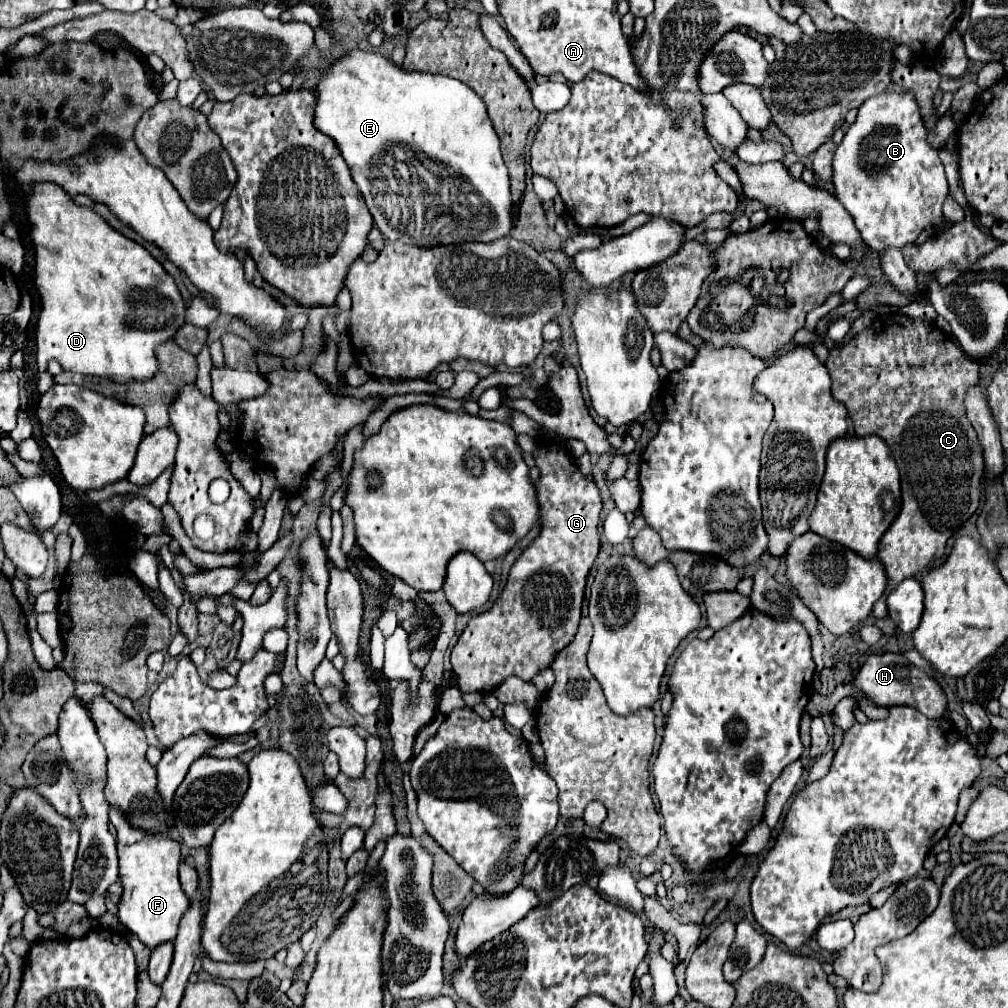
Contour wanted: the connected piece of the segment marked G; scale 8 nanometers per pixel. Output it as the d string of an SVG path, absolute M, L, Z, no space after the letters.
M543 435L537 437L537 443L539 447L533 451L533 457L541 473L539 481L535 483L541 531L513 563L507 585L501 591L499 599L491 605L489 611L475 615L469 621L469 625L465 627L457 645L451 651L453 673L463 693L471 693L471 691L489 693L497 685L501 685L507 677L513 677L513 675L523 681L531 681L537 675L537 671L551 665L557 649L563 649L563 645L571 641L579 625L581 603L585 595L585 581L599 553L597 525L599 525L599 513L603 507L601 493L595 483L587 481L587 477L581 475L575 457L569 453L565 445L551 441Z

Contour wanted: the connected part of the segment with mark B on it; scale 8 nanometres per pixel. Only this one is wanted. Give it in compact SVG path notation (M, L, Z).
M885 91L881 95L869 97L861 107L857 121L849 127L843 137L843 143L837 147L833 157L833 185L835 195L847 213L853 217L855 227L859 229L863 241L875 249L887 249L891 245L905 247L913 243L919 233L929 225L941 225L943 213L941 205L949 193L945 171L937 151L927 143L925 123L915 101L913 93Z

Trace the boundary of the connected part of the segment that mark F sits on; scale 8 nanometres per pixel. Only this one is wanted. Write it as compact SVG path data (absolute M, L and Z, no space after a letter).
M109 807L109 821L117 829L119 841L119 881L123 885L117 911L119 921L149 949L163 941L173 941L179 919L189 905L189 897L183 893L177 877L177 865L181 861L179 843L167 833L145 833L133 827L119 807Z

